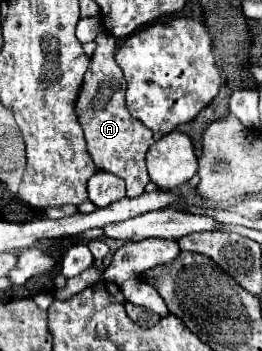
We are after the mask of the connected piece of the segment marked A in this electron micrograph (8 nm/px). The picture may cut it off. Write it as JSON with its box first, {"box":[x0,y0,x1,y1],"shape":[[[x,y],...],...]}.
{"box":[78,32,162,198],"shape":[[[102,32],[96,38],[96,44],[98,48],[92,54],[92,62],[84,76],[84,84],[78,96],[78,120],[82,124],[90,156],[96,160],[98,168],[104,168],[120,176],[126,182],[128,198],[136,198],[144,192],[144,186],[148,184],[144,156],[148,148],[162,138],[162,134],[148,130],[140,120],[132,118],[124,104],[126,82],[124,82],[122,70],[116,66],[116,60],[114,60],[116,38],[112,38],[112,34],[108,32]]]}

